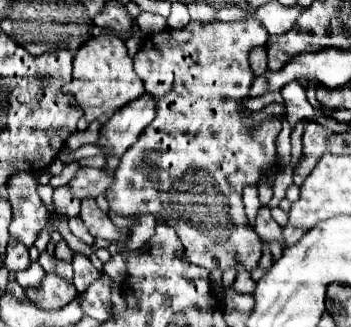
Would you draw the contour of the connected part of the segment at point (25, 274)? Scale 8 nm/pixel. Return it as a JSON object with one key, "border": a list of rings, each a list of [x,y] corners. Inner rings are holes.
{"border":[[[31,263],[29,269],[17,271],[17,283],[19,283],[21,287],[35,287],[35,285],[41,283],[43,275],[45,275],[43,267],[41,267],[39,263]]]}

